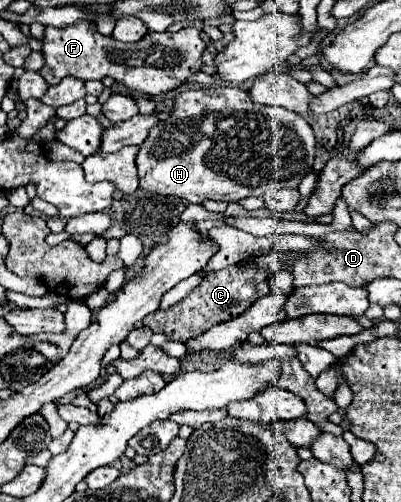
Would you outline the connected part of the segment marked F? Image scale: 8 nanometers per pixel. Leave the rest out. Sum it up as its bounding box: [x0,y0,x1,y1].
[40,23,206,97]

